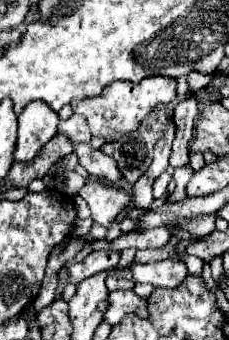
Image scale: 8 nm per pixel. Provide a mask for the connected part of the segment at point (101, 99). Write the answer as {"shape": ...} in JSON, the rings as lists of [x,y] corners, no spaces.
{"shape":[[[156,75],[150,79],[142,79],[140,83],[126,83],[118,81],[106,87],[102,95],[90,97],[90,99],[74,99],[72,109],[74,113],[80,113],[86,117],[90,131],[94,137],[104,137],[106,141],[116,141],[118,137],[136,131],[142,123],[142,119],[158,105],[158,103],[170,103],[176,97],[176,79]]]}

